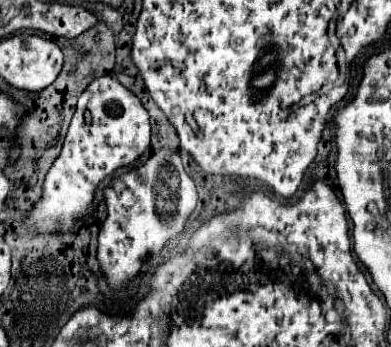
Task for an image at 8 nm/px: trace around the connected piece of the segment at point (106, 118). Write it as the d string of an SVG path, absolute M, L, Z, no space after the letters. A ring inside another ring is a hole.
M101 76L93 80L79 96L63 150L45 178L43 200L35 204L27 224L35 224L41 232L53 232L55 228L71 228L79 216L89 216L97 184L117 168L133 164L150 148L150 139L150 117L141 100L117 78Z

